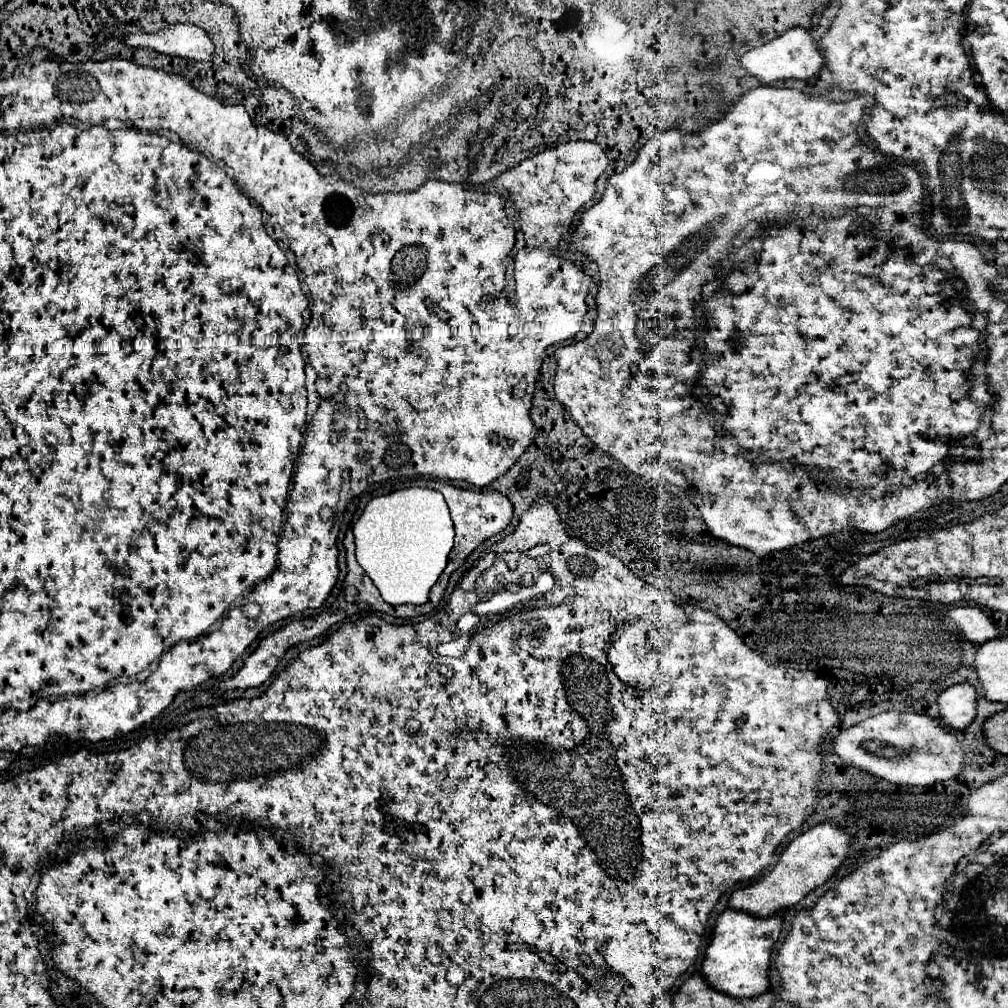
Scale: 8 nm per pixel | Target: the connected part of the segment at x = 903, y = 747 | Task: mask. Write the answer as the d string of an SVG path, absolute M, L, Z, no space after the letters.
M880 713L876 717L868 717L866 721L844 729L838 739L834 741L834 753L844 759L848 765L868 771L872 775L878 775L880 779L886 779L896 785L934 785L936 781L948 781L958 777L958 773L964 769L964 749L960 747L956 735L942 727L940 719L918 715L918 713Z

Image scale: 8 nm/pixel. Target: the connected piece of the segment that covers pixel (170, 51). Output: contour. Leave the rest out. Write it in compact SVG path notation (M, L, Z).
M174 23L156 33L128 33L124 43L128 47L148 47L164 55L178 55L196 61L210 61L214 53L210 35L192 23Z

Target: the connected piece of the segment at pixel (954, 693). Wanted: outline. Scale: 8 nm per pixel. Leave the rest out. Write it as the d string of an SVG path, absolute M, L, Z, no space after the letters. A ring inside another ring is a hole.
M968 683L952 685L938 697L940 717L950 729L966 729L976 717L976 689Z

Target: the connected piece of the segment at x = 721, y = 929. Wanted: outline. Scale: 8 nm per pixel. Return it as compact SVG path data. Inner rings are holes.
M726 909L714 927L712 941L706 949L706 959L702 963L702 975L712 983L718 991L732 995L732 997L758 997L768 991L770 987L770 955L772 955L772 945L778 941L780 931L782 931L782 917L780 915L770 915L770 919L764 917L754 917L748 915L746 911L736 911L736 909Z

